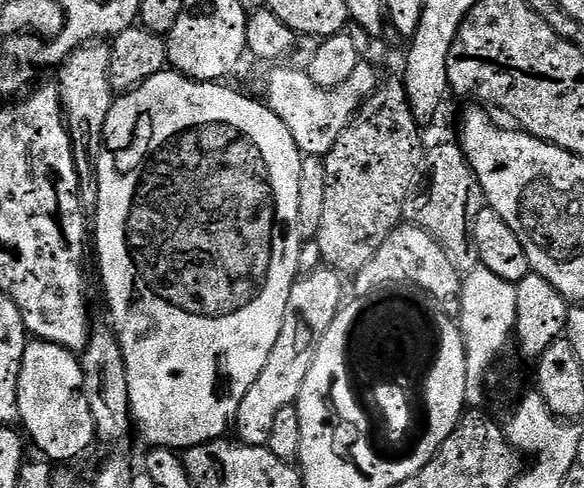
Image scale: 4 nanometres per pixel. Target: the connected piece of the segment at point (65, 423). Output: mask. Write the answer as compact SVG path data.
M36 340L29 343L20 375L20 424L27 439L31 443L33 440L37 450L45 452L49 456L45 457L52 462L72 460L94 444L96 423L90 412L88 393L84 390L84 366L78 359L77 353L69 348L63 348L62 345L52 344L49 340Z

